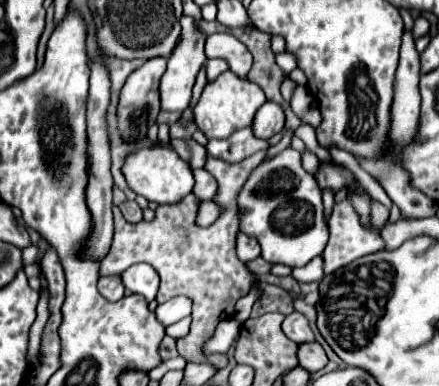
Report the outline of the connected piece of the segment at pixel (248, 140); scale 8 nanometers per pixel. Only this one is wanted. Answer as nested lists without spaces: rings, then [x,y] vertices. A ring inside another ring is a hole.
[[[244,127],[236,133],[232,133],[230,139],[222,139],[222,141],[214,139],[206,145],[206,151],[210,151],[214,157],[218,157],[222,161],[228,161],[228,163],[238,163],[244,157],[248,157],[248,155],[252,155],[260,149],[266,151],[268,143],[256,139],[250,127]]]

